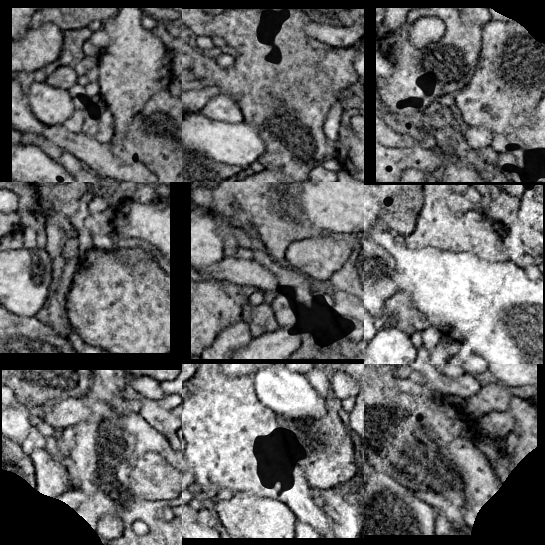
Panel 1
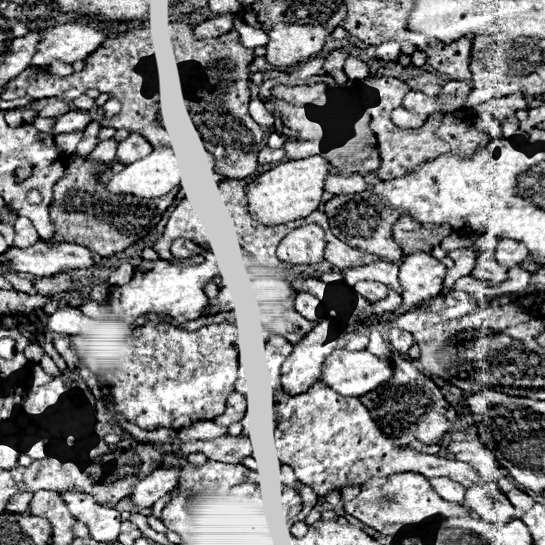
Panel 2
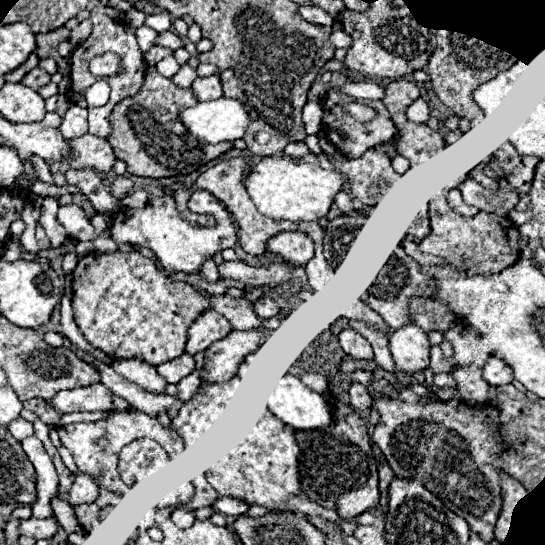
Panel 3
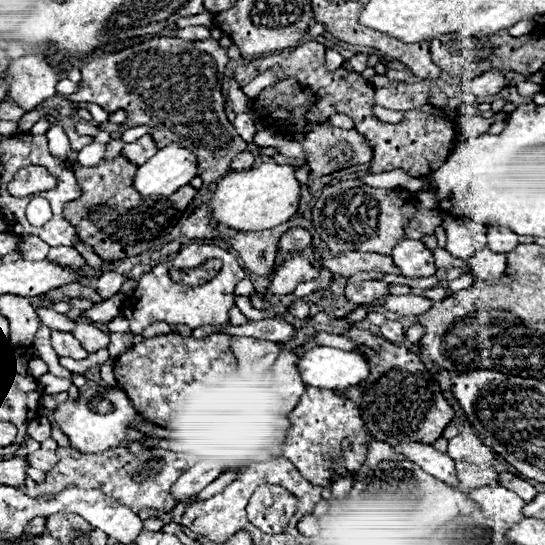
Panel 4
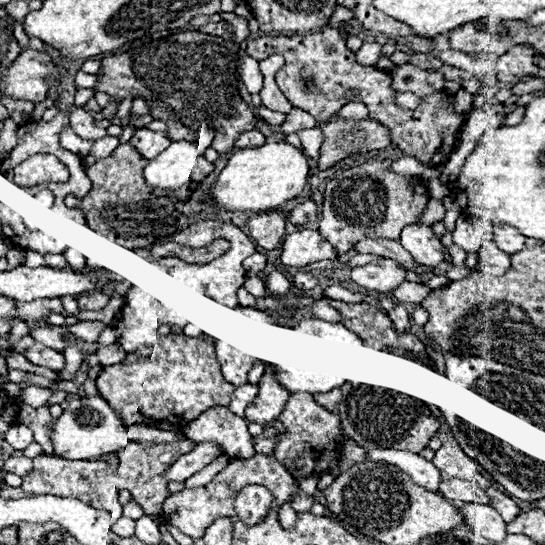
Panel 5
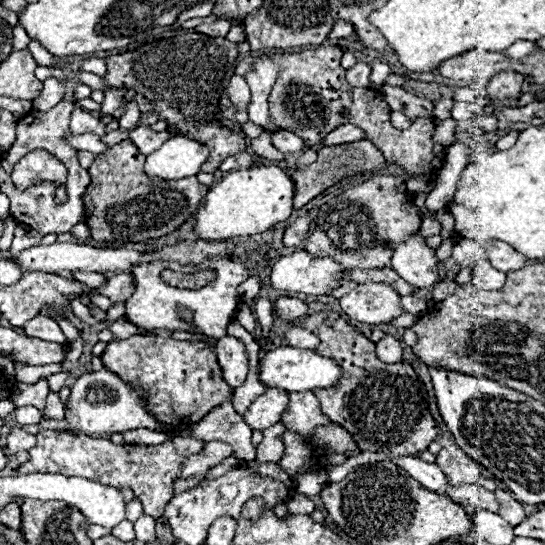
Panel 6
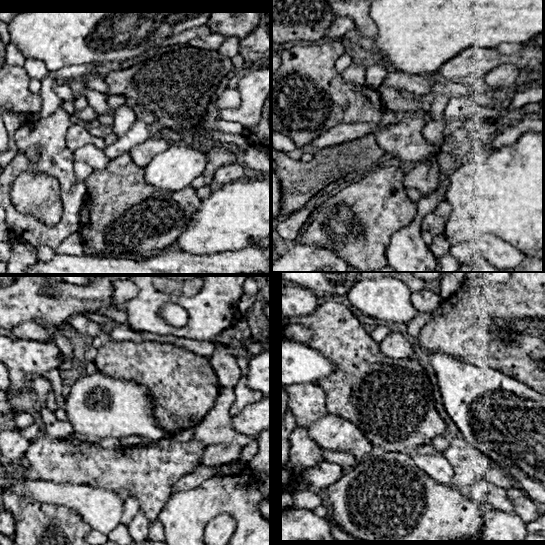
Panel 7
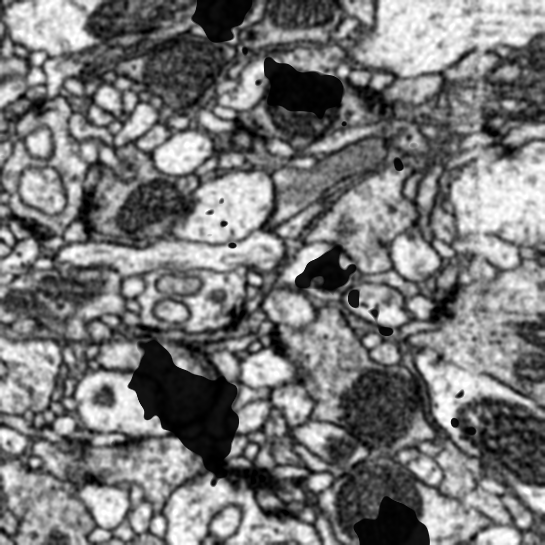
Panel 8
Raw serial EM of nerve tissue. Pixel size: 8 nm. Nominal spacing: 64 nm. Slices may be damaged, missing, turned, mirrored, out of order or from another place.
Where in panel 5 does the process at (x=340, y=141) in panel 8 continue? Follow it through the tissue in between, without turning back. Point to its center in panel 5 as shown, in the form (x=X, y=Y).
(x=350, y=112)

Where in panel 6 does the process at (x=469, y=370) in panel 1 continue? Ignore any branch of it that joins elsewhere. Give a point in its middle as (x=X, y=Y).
(x=504, y=258)

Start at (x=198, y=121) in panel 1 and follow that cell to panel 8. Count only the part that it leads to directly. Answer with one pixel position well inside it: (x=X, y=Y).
(x=181, y=155)

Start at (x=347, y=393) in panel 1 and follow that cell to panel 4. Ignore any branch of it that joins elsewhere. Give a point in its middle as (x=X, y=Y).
(x=393, y=331)

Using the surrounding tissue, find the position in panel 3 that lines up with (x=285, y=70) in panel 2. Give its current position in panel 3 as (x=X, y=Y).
(x=355, y=84)

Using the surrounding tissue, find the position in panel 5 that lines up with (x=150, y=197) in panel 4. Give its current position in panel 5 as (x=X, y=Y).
(x=157, y=193)

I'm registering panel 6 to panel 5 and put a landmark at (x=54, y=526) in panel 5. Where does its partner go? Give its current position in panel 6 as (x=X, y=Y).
(x=62, y=503)

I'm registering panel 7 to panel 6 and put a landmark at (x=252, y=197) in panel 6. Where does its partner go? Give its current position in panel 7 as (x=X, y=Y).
(x=248, y=209)

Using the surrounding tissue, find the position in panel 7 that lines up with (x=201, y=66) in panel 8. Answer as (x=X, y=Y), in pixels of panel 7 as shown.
(x=197, y=78)

